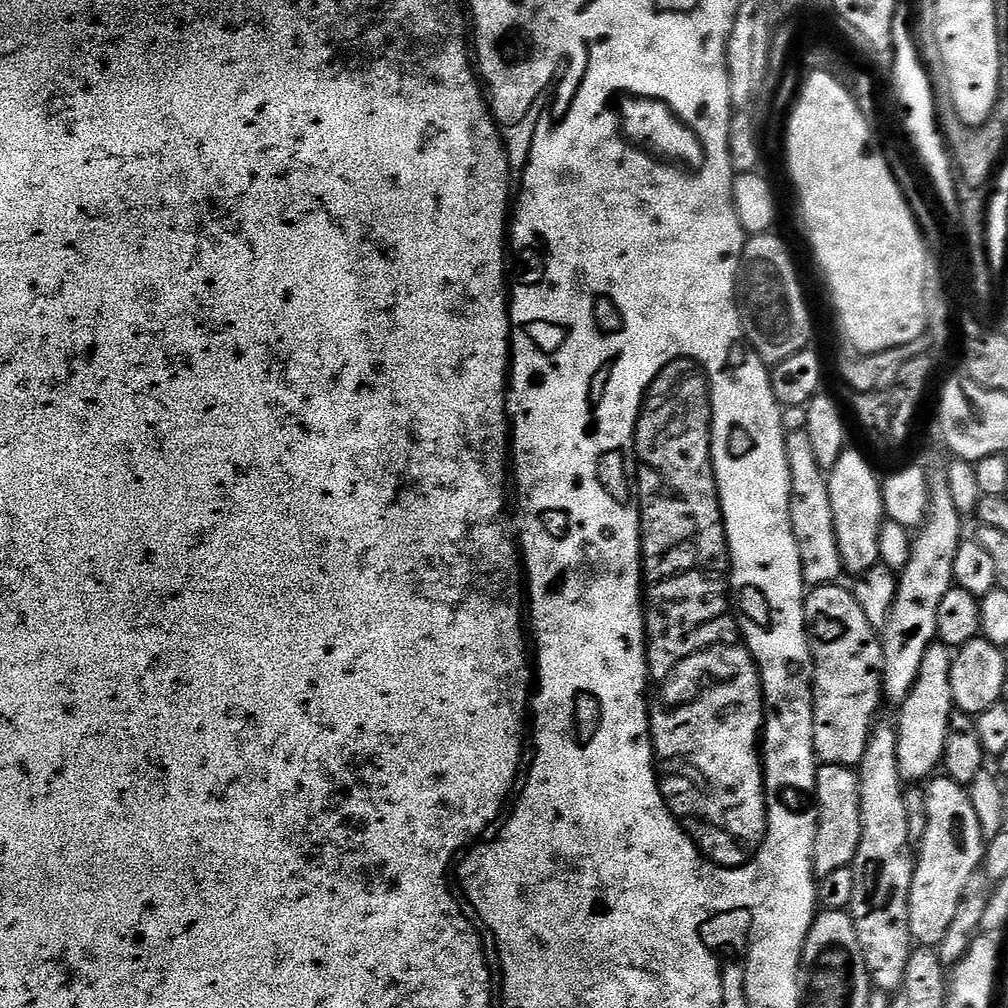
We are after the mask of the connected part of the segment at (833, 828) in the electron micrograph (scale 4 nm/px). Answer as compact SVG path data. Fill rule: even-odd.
M820 764L816 769L816 833L812 847L812 874L823 878L851 865L858 850L862 822L860 821L860 778L851 768Z

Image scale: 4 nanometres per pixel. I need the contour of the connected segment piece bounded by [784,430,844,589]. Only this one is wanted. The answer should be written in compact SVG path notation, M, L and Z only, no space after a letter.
M792 430L784 437L786 458L790 462L790 522L792 533L798 542L798 554L802 562L802 578L809 589L823 584L837 583L844 572L842 558L838 554L838 538L834 534L834 510L830 510L830 490L825 469L818 466L814 458L814 446L810 434L803 430Z

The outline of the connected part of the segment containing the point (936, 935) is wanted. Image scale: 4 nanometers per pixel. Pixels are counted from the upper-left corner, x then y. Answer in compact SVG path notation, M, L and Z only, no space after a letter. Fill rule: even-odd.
M936 774L927 781L924 797L926 798L926 834L922 834L914 852L914 867L908 895L908 932L917 945L937 946L950 928L950 921L954 917L958 902L973 881L972 875L975 874L976 868L978 872L981 867L986 851L986 840L980 834L978 816L974 814L974 806L970 802L965 785L954 782L946 774Z

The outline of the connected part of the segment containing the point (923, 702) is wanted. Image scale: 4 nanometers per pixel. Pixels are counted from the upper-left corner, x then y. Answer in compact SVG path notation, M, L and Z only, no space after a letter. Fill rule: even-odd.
M931 644L922 658L922 664L918 666L918 676L910 694L899 705L900 724L897 723L895 729L898 742L897 768L901 781L927 781L941 767L944 758L944 735L948 732L948 719L954 711L950 690L953 655L953 649L947 648L945 644Z

